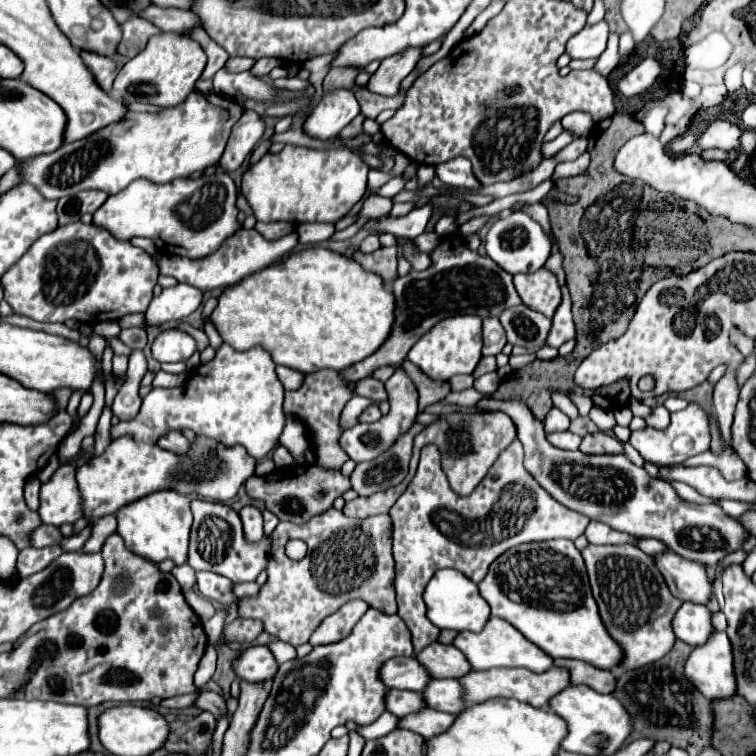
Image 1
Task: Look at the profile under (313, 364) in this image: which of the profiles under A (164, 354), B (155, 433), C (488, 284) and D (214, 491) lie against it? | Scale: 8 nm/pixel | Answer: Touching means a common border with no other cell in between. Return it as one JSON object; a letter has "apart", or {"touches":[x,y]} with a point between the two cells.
{"A":"apart","B":{"touches":[252,348]},"C":{"touches":[385,339]},"D":"apart"}

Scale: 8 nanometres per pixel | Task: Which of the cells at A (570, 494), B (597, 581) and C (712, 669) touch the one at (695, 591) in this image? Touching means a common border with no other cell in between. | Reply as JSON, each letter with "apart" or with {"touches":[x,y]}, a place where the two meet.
{"A":{"touches":[690,559]},"B":{"touches":[665,581]},"C":"apart"}

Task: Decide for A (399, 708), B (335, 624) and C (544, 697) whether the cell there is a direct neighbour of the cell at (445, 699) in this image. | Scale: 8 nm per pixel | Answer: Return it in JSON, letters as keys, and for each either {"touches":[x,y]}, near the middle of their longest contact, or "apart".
{"A":{"touches":[425,699]},"B":"apart","C":{"touches":[464,691]}}

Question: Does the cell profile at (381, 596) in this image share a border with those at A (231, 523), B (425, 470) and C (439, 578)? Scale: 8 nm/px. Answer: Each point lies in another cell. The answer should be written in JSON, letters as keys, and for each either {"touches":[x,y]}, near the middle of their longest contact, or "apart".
{"A":{"touches":[268,552]},"B":{"touches":[394,563]},"C":"apart"}

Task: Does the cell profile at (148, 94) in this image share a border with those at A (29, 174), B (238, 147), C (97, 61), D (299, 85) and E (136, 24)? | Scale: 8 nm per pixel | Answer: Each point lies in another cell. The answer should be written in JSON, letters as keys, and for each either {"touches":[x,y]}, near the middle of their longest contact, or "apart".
{"A":{"touches":[182,102]},"B":"apart","C":{"touches":[114,78]},"D":"apart","E":{"touches":[144,46]}}

